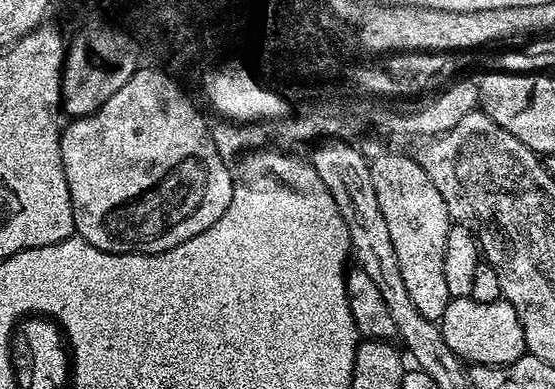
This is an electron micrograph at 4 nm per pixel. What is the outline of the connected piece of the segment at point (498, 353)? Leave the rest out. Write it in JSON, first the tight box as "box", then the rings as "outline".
{"box":[441,296,527,364],"outline":[[[456,296],[445,306],[441,327],[449,349],[467,364],[512,364],[527,352],[521,318],[517,318],[511,303],[502,298],[477,302],[470,296]]]}

